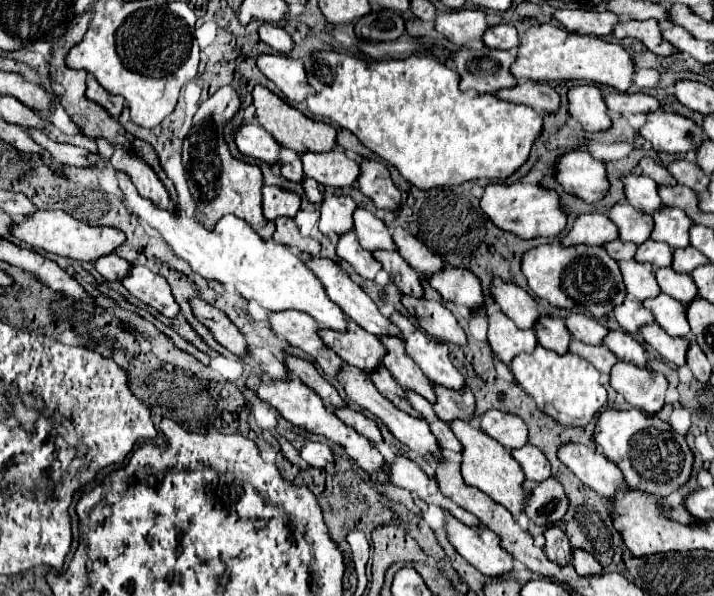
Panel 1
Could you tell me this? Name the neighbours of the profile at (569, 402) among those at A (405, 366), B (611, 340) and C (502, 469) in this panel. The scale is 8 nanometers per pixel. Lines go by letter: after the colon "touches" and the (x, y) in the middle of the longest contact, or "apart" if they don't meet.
A: apart
B: apart
C: apart

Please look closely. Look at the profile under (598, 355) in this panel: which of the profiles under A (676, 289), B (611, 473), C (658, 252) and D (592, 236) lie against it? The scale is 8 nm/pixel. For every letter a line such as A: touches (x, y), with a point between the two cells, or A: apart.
A: apart
B: apart
C: apart
D: apart

